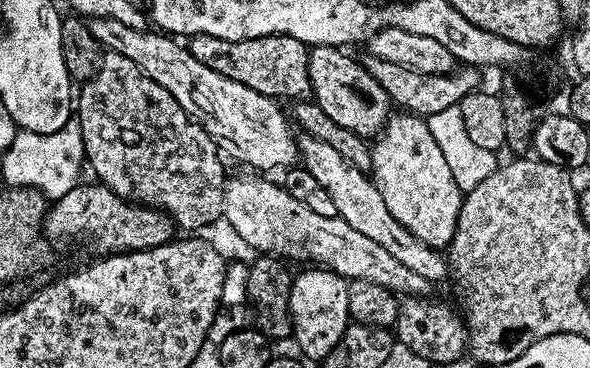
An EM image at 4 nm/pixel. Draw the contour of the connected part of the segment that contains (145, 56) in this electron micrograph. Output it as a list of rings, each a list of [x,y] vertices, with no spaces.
[[[90,17],[87,18],[86,24],[90,35],[94,35],[96,42],[107,52],[126,55],[126,59],[133,61],[145,75],[154,79],[154,83],[166,87],[166,91],[170,91],[170,95],[174,95],[174,99],[178,99],[182,111],[186,111],[193,121],[197,121],[211,135],[221,154],[228,156],[229,153],[234,160],[244,164],[241,166],[251,167],[256,171],[280,168],[283,170],[285,167],[297,164],[298,141],[295,136],[292,138],[293,126],[290,121],[290,126],[288,126],[283,111],[276,106],[279,104],[273,98],[262,95],[242,83],[234,83],[234,79],[226,79],[226,75],[218,75],[218,71],[214,71],[214,67],[206,67],[206,63],[198,63],[198,59],[194,59],[194,55],[190,55],[188,48],[181,44],[175,36],[165,35],[160,31],[126,27],[126,23],[118,23],[118,19]]]

